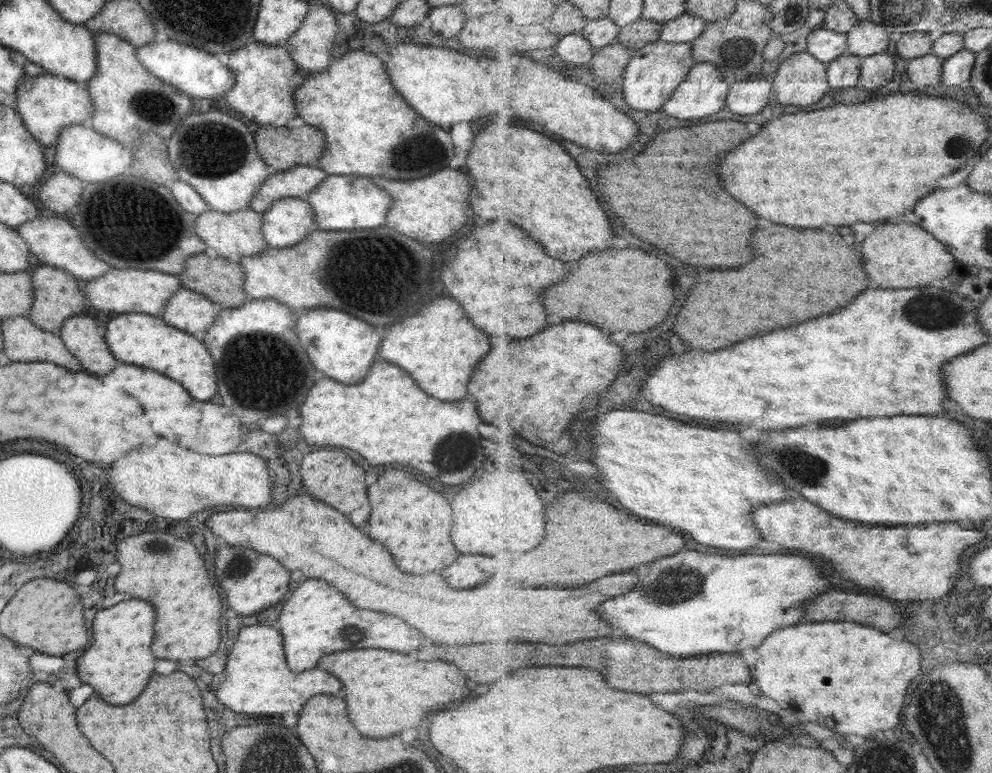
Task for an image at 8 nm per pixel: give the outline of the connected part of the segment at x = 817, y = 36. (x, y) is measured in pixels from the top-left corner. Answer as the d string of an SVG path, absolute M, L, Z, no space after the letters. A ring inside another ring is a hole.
M825 27L815 29L808 36L807 52L821 62L830 63L848 50L848 33L838 33L836 30L829 30Z

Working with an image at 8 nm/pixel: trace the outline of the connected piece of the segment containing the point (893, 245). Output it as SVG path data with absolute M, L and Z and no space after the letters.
M885 224L879 226L863 244L863 258L865 258L865 270L869 270L869 276L879 282L883 288L909 289L926 287L940 284L941 280L947 280L951 275L951 270L955 268L956 258L949 252L948 246L937 240L933 234L923 230L921 226L915 224Z

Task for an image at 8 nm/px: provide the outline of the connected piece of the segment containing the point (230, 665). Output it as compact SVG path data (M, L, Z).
M245 626L239 632L228 656L229 660L223 671L227 674L227 680L217 687L217 700L233 712L256 716L279 715L287 710L299 712L307 698L311 698L313 694L335 694L341 690L341 682L331 674L321 672L319 668L311 668L309 672L303 671L301 674L293 674L293 671L287 670L283 637L279 630L269 626Z

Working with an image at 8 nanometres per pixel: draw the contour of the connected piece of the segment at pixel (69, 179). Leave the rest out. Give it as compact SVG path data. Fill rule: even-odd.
M57 172L39 188L39 200L47 210L67 212L79 204L81 182L69 174Z

